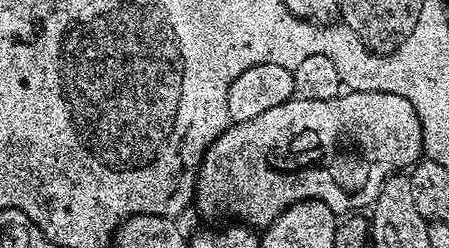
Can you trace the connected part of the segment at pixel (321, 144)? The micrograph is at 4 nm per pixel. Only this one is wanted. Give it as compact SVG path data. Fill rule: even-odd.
M347 91L345 94L339 94L336 98L328 98L327 100L303 100L301 98L295 98L284 102L280 106L272 106L272 110L264 110L264 114L259 114L257 118L248 118L248 122L240 122L239 124L231 123L229 128L226 128L218 137L212 142L212 146L208 146L208 150L204 154L204 158L200 162L198 167L198 181L194 183L194 198L192 201L193 207L196 209L198 207L198 212L202 216L235 216L233 218L235 221L241 222L249 229L253 230L265 230L269 228L270 224L276 217L278 217L281 212L291 208L293 204L299 204L305 200L319 200L324 202L324 206L328 206L336 214L354 214L359 210L364 210L360 208L369 209L373 205L374 201L377 200L380 194L380 186L384 184L389 176L401 173L403 170L409 170L418 163L419 160L423 159L424 153L422 150L422 123L420 118L416 114L416 110L412 106L412 102L408 102L406 98L400 98L398 94L388 94L387 92L351 92Z

